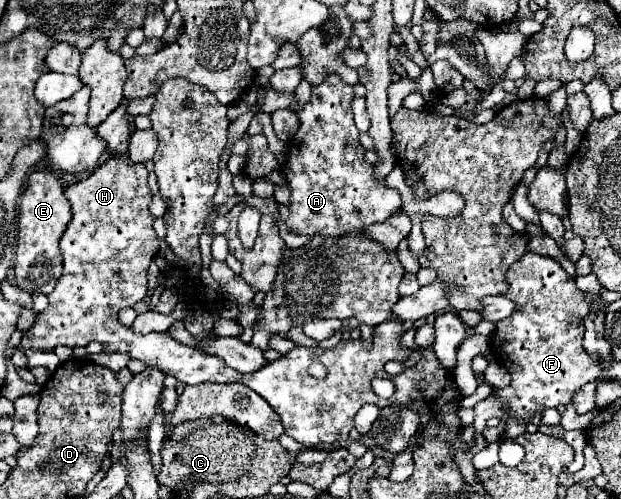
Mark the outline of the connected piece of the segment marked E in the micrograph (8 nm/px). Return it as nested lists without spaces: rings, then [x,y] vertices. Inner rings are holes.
[[[32,172],[26,184],[24,194],[20,196],[20,236],[16,246],[16,282],[18,288],[22,288],[28,294],[42,292],[50,294],[62,276],[62,254],[58,248],[58,242],[72,220],[72,208],[70,202],[64,198],[62,184],[58,178],[48,172]]]

